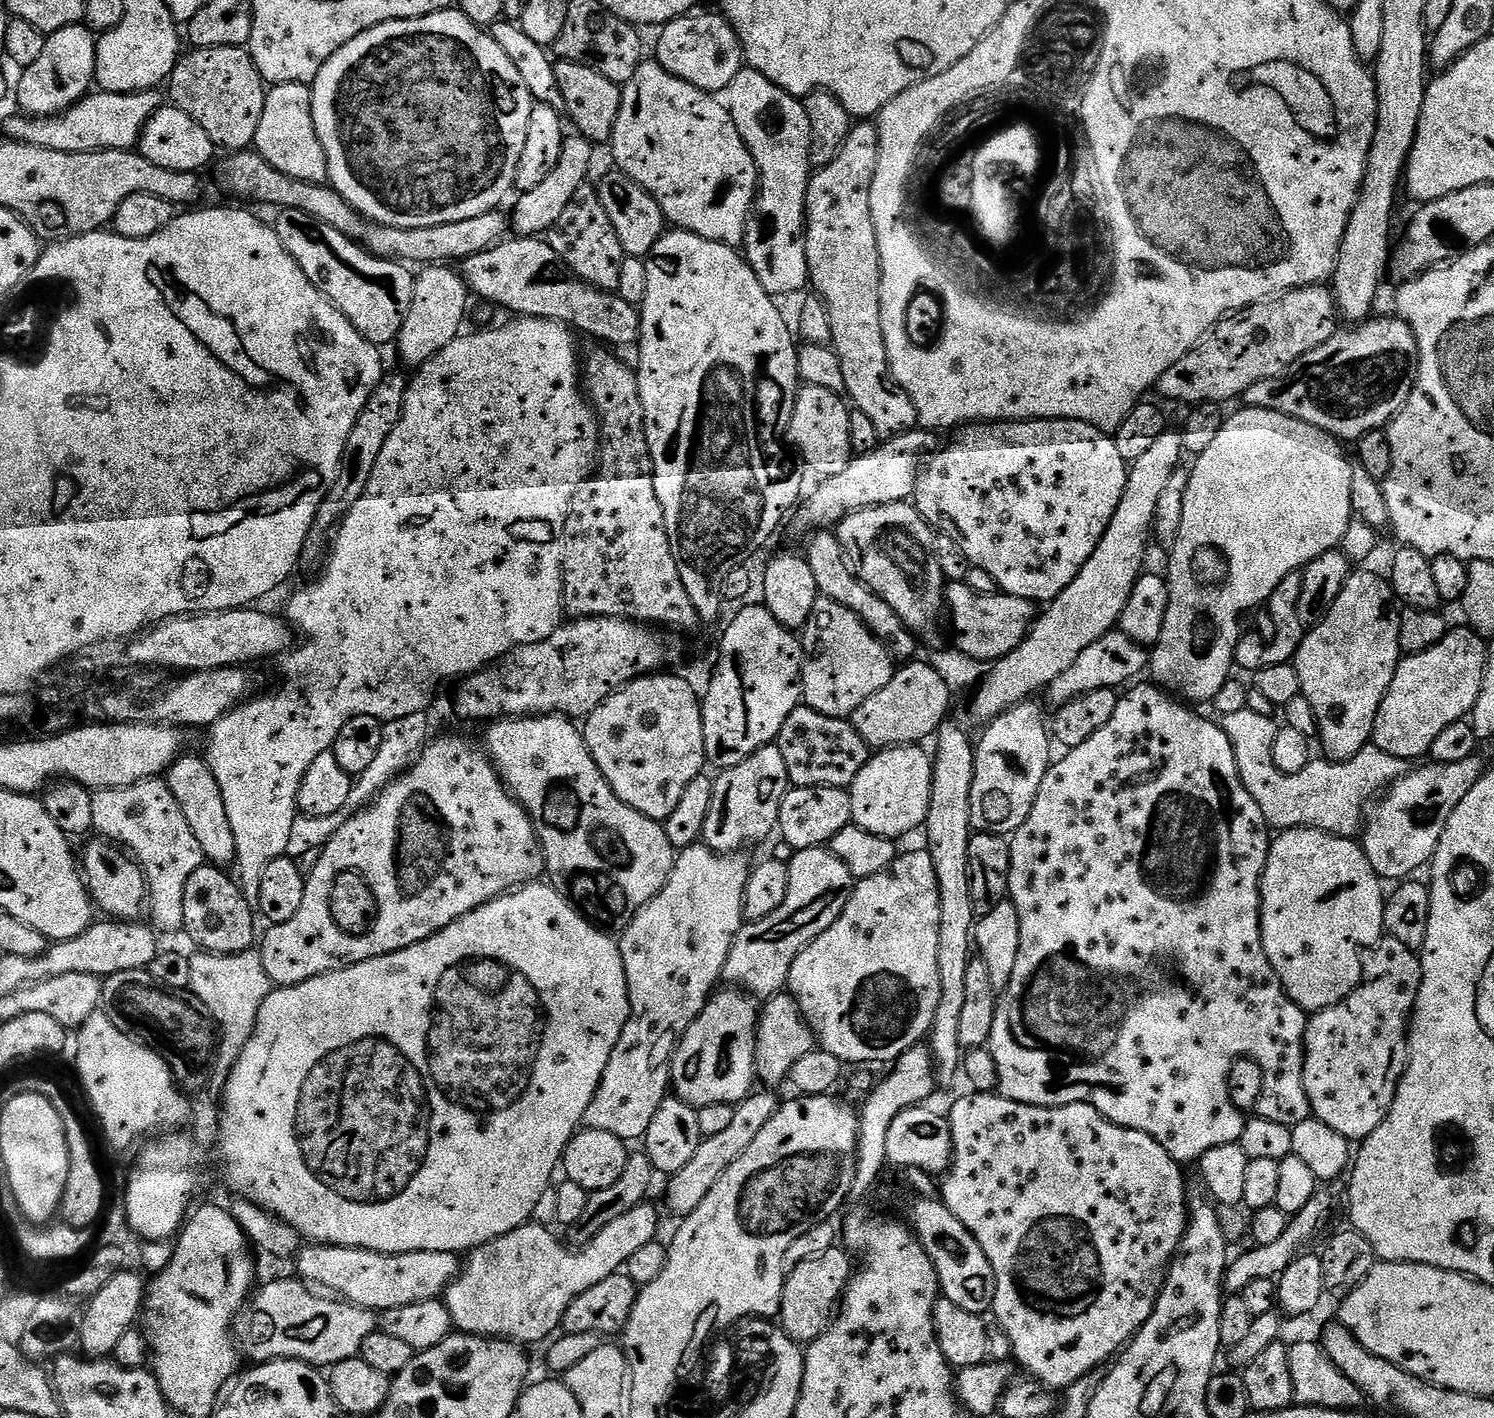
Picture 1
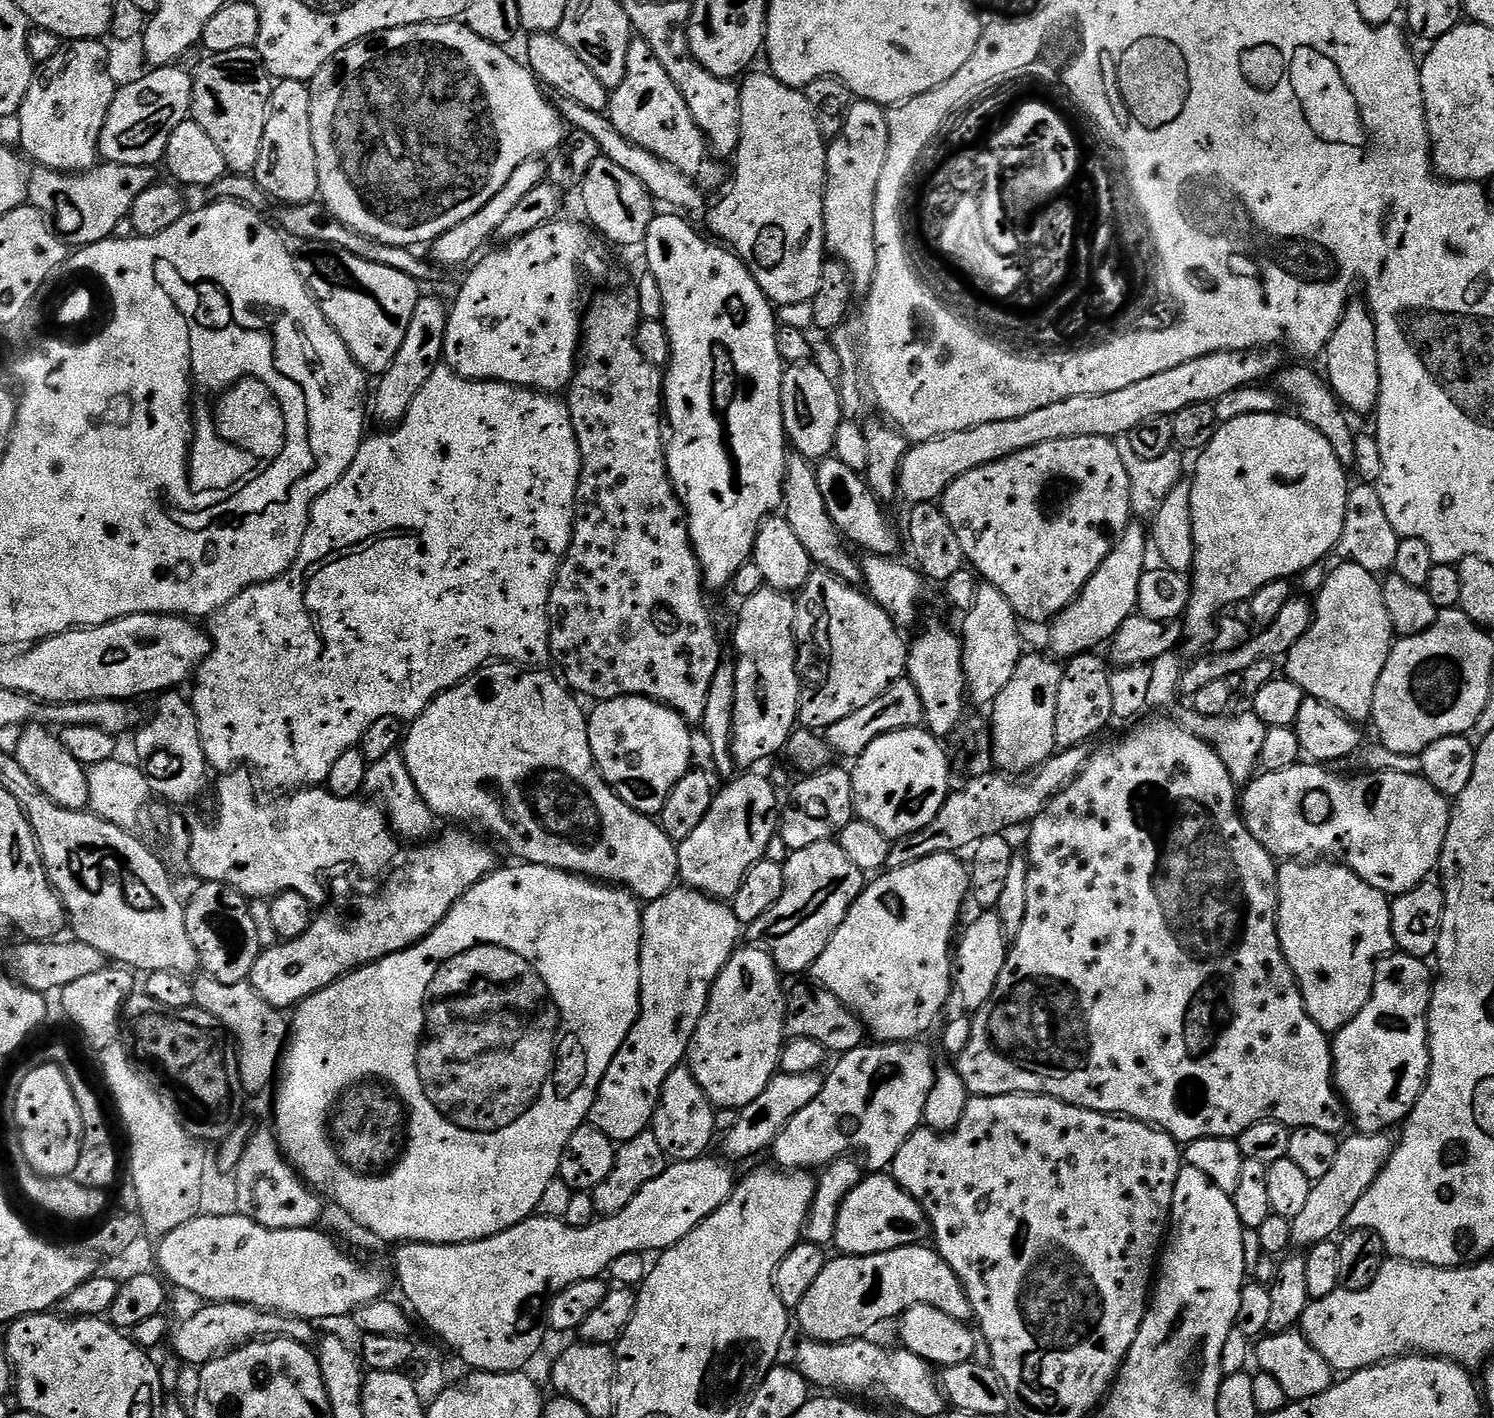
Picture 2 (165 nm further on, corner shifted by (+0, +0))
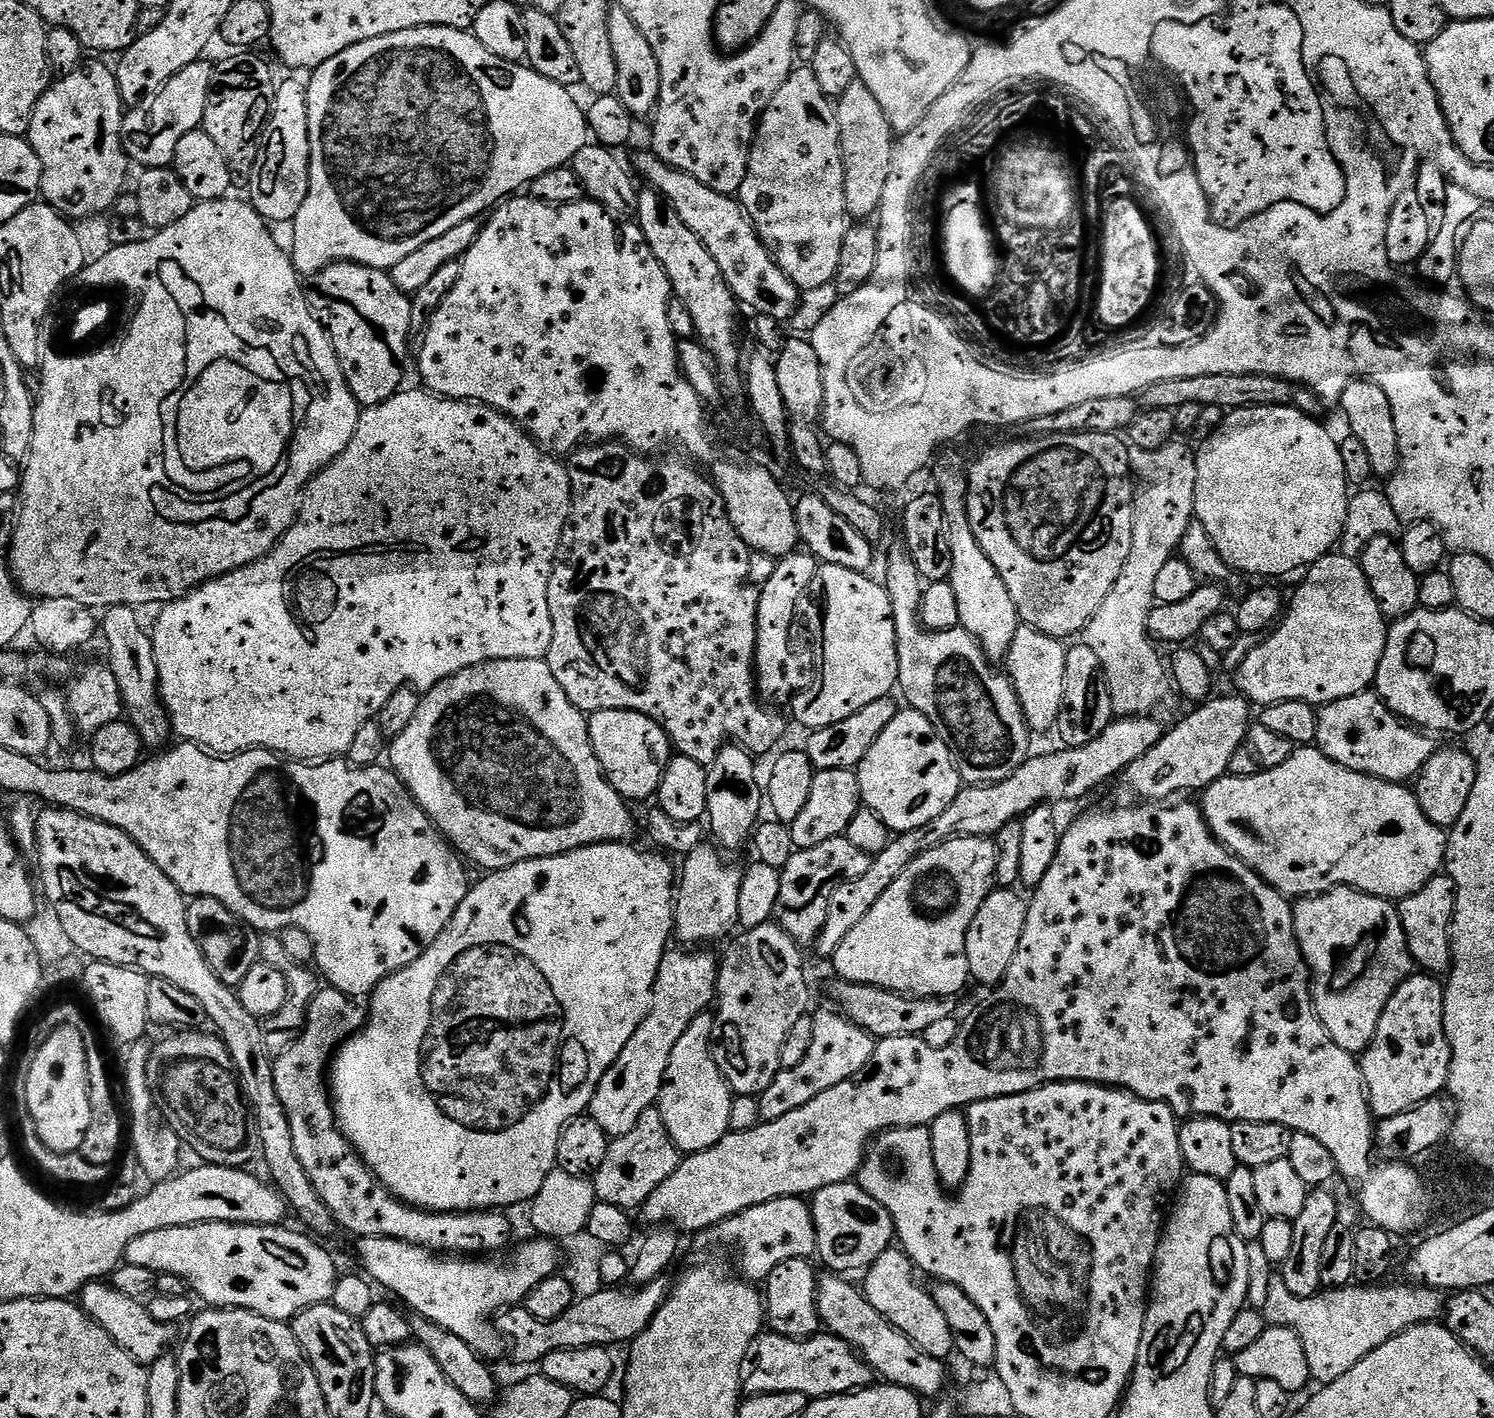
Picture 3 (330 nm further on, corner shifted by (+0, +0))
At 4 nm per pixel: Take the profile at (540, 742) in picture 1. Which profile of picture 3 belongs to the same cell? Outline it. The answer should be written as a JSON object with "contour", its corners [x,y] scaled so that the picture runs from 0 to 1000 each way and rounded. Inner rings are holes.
{"contour":[[[366,465],[363,465],[325,465],[320,470],[315,470],[312,472],[309,472],[307,475],[304,475],[301,478],[299,478],[296,481],[293,481],[289,485],[286,486],[281,492],[281,497],[277,506],[274,508],[274,512],[272,512],[272,515],[269,515],[269,518],[266,518],[261,525],[261,541],[268,550],[273,556],[273,559],[278,564],[278,568],[288,577],[292,585],[297,589],[298,592],[303,596],[303,599],[309,604],[317,606],[319,609],[322,609],[324,614],[334,614],[335,612],[341,612],[350,606],[357,606],[357,605],[363,605],[363,604],[373,604],[377,601],[383,601],[385,598],[392,598],[396,595],[406,595],[408,594],[418,594],[421,592],[420,590],[423,587],[423,575],[420,573],[421,568],[418,562],[414,561],[413,559],[408,554],[406,547],[405,547],[403,540],[400,537],[400,535],[398,532],[398,526],[395,523],[395,518],[394,517],[394,505],[388,502],[383,496],[382,492],[379,492],[379,487],[376,487],[376,484],[373,484],[373,478],[371,478],[371,475],[368,472]]]}

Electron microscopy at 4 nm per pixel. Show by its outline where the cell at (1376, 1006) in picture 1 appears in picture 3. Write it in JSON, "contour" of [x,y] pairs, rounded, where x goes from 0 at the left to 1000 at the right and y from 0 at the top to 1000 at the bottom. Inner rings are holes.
{"contour":[[[959,687],[942,688],[941,693],[933,698],[930,707],[928,707],[928,712],[925,712],[925,718],[922,718],[922,726],[920,726],[917,738],[910,745],[919,788],[924,790],[933,788],[952,777],[962,775],[969,767],[972,741],[967,728],[967,694],[961,691],[963,690]]]}

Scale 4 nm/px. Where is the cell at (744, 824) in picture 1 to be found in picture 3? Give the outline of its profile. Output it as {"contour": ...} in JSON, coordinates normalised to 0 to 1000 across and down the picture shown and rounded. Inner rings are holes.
{"contour":[[[470,594],[463,602],[457,604],[456,609],[458,610],[454,610],[454,623],[451,627],[451,660],[458,665],[456,666],[474,667],[471,666],[477,666],[484,660],[489,661],[493,657],[497,615],[495,611],[493,613],[487,609],[481,602],[476,594]]]}

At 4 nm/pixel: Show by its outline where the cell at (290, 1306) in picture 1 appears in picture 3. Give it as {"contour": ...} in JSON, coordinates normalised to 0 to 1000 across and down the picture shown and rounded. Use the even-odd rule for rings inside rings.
{"contour":[[[65,904],[58,906],[53,912],[52,919],[56,926],[62,930],[84,955],[87,955],[93,962],[101,963],[106,956],[113,953],[112,947],[115,945],[116,934],[103,932],[99,928],[99,923],[94,917],[84,915],[84,913],[79,913],[74,905]]]}

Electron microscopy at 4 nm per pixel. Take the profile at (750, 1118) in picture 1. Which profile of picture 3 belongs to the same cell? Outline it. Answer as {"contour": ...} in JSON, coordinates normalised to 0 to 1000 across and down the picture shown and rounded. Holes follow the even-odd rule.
{"contour":[[[564,714],[546,714],[544,723],[545,732],[542,735],[542,740],[539,740],[539,746],[537,746],[534,752],[523,753],[518,763],[515,763],[515,766],[513,766],[508,773],[509,791],[520,790],[529,786],[529,783],[539,780],[539,777],[545,777],[548,772],[556,769],[556,766],[561,766],[561,763],[566,763],[566,760],[574,757],[574,755],[582,749],[587,734],[582,728],[566,719]]]}

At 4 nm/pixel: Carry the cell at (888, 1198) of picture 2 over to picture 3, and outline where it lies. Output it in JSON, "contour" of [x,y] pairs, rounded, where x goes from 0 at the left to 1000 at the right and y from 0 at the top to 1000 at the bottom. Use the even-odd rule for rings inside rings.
{"contour":[[[568,834],[566,835],[553,836],[550,839],[548,839],[545,841],[542,848],[544,850],[545,865],[546,865],[548,889],[550,889],[550,890],[554,894],[552,895],[554,895],[555,898],[570,898],[568,897],[573,896],[575,898],[576,896],[581,895],[592,882],[598,879],[598,867],[597,860],[593,853],[593,850],[590,850],[590,848],[582,845],[582,842],[580,842],[580,839],[577,839],[575,834]]]}

